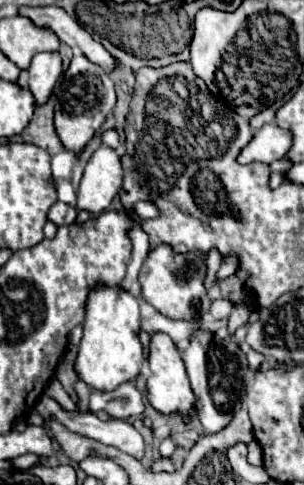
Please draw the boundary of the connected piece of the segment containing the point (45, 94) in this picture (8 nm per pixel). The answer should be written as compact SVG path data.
M41 52L29 66L29 92L37 106L47 104L57 78L61 76L61 56L57 52Z

